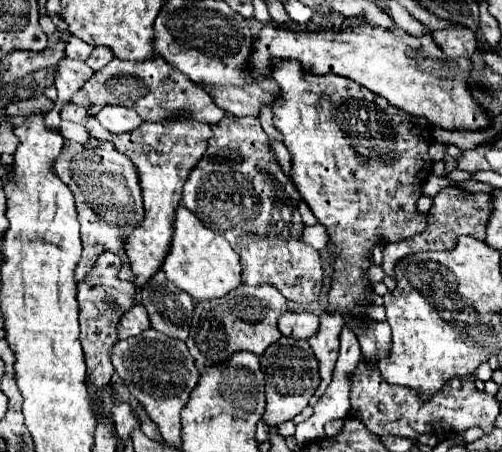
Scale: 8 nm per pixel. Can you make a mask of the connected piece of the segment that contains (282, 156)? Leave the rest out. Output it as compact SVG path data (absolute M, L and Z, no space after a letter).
M270 141L270 147L272 147L272 151L276 153L278 163L280 163L284 175L290 177L290 167L292 167L292 163L290 163L290 153L288 153L288 149L286 149L282 143L278 143L278 141Z

